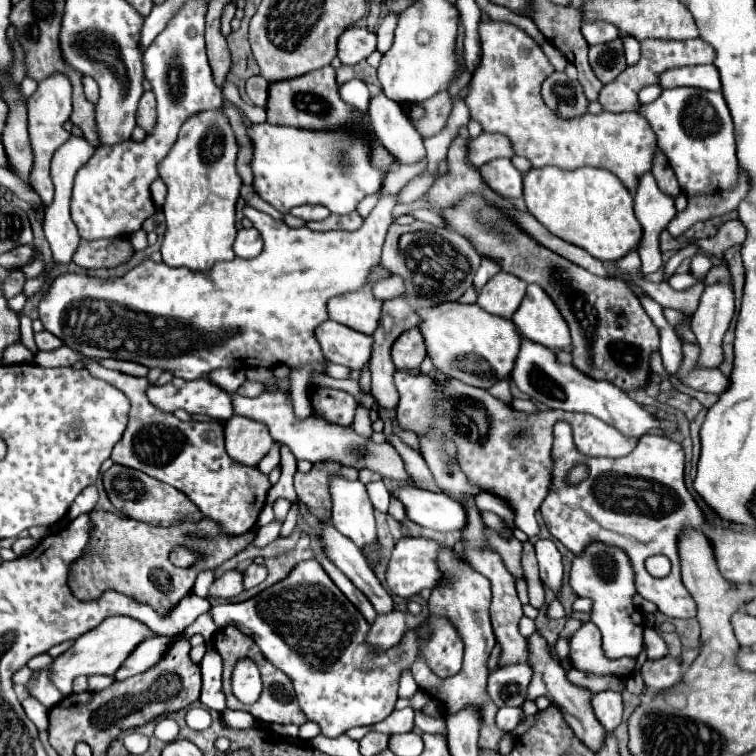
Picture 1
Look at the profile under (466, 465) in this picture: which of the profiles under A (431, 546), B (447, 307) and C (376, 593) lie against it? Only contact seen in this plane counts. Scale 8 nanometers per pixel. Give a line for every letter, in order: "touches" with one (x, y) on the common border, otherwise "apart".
A: apart
B: touches (468, 383)
C: apart

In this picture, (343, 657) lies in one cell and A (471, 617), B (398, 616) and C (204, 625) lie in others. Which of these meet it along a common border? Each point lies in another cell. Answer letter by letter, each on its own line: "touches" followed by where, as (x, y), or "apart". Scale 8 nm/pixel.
A: touches (463, 652)
B: touches (370, 643)
C: touches (213, 620)

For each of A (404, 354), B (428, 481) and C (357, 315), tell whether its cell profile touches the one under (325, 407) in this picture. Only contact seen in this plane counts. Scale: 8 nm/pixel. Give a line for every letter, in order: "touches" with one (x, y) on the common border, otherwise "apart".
A: apart
B: apart
C: apart

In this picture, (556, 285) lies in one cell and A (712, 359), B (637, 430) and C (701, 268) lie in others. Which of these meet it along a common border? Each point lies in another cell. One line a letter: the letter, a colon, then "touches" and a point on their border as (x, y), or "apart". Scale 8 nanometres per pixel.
A: apart
B: touches (598, 378)
C: apart

